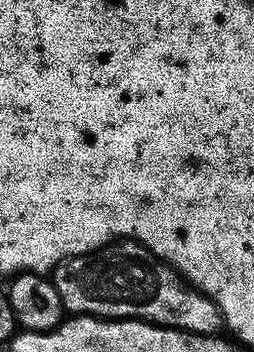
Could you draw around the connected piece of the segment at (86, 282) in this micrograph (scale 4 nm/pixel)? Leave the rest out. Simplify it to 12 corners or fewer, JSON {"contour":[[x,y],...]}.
{"contour":[[144,245],[50,273],[69,313],[203,336],[218,306]]}

